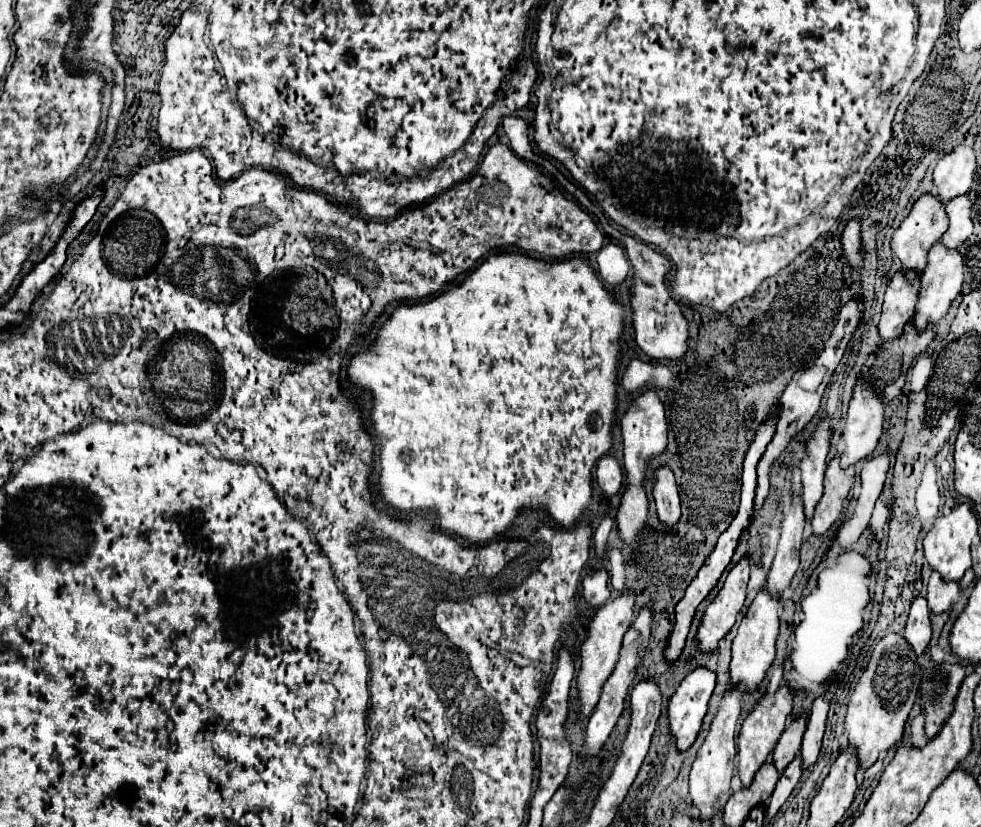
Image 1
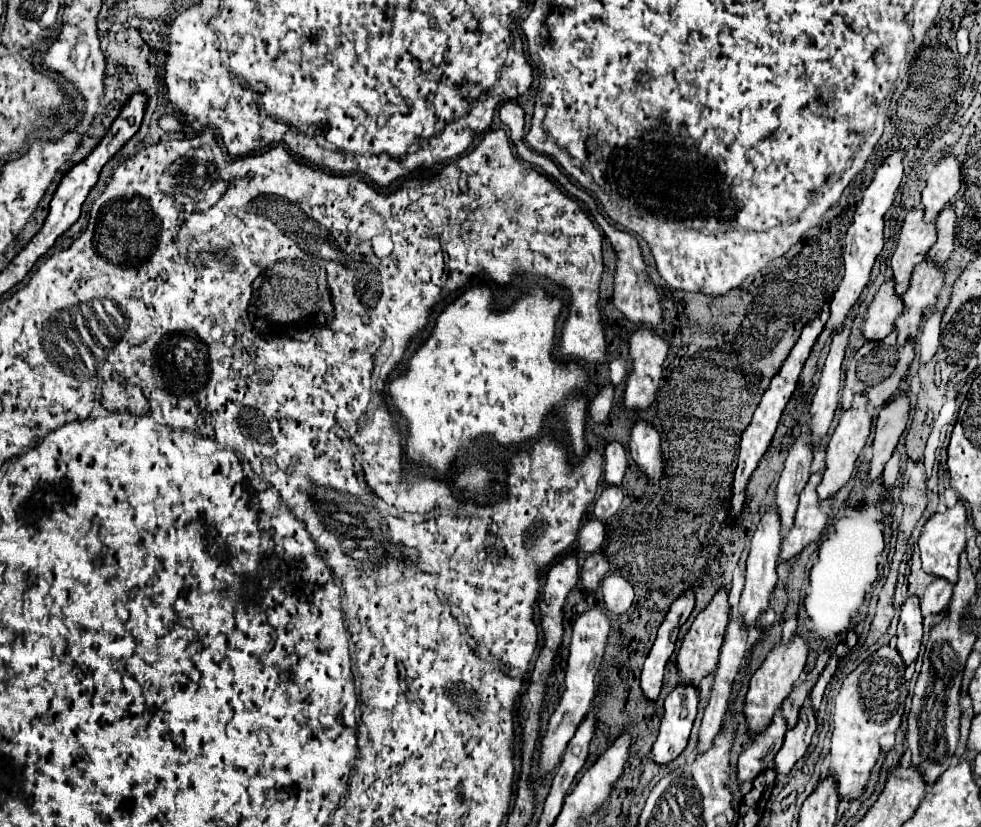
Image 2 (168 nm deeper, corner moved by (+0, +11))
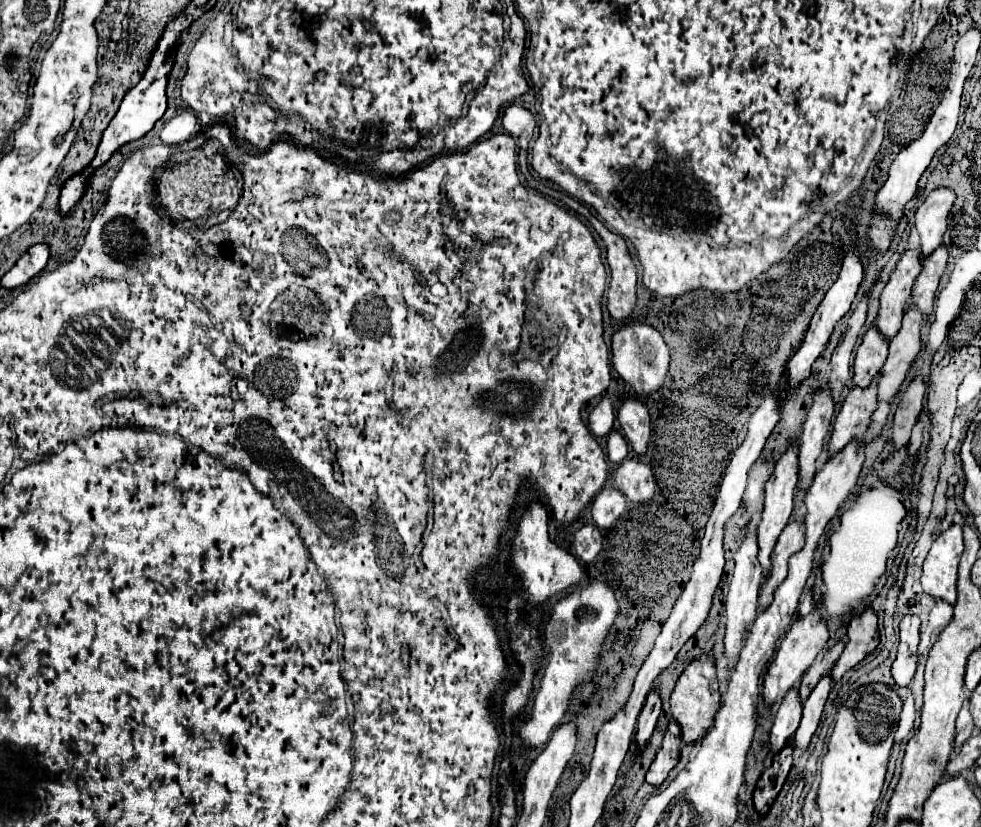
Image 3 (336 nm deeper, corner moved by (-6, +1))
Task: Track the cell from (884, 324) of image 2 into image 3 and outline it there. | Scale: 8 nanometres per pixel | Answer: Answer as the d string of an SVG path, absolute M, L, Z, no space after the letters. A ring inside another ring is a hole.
M873 324L865 332L865 336L861 340L861 346L857 348L853 384L865 388L873 380L873 376L881 370L887 356L889 356L889 340Z

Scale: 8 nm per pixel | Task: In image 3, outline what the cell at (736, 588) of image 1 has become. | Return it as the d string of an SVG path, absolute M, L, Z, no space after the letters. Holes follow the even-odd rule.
M703 652L699 658L689 662L689 666L679 676L675 690L671 694L671 718L681 722L681 734L685 742L693 742L703 738L705 730L713 724L717 710L721 708L721 694L717 684L717 668L713 654Z

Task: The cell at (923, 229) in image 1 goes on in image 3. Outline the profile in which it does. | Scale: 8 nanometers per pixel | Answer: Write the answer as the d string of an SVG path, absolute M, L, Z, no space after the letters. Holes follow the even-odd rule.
M921 248L907 250L901 260L897 262L897 268L891 274L891 280L887 282L885 290L881 292L881 306L879 306L879 318L877 326L885 338L893 338L897 330L901 328L901 320L905 314L905 306L911 298L911 288L917 280L917 276L923 270L921 260Z

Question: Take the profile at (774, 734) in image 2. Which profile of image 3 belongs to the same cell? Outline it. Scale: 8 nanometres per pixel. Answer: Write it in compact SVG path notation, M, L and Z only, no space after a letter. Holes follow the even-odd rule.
M793 688L783 698L773 722L771 736L769 736L771 754L779 754L785 746L791 744L791 738L799 726L799 720L801 720L801 700L797 698L797 688Z

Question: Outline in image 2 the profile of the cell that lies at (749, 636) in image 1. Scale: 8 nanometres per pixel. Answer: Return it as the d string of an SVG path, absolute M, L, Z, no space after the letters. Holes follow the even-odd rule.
M773 504L763 512L761 522L759 522L755 534L753 534L751 550L749 550L749 558L747 558L745 586L743 586L741 602L739 602L739 608L737 608L737 612L743 614L743 618L745 618L745 626L749 626L749 628L755 626L755 622L759 620L763 610L769 606L771 592L775 590L775 584L777 584L777 558L779 558L779 550L781 550L781 538L783 538L783 532L781 532L781 524L779 524L779 510Z

